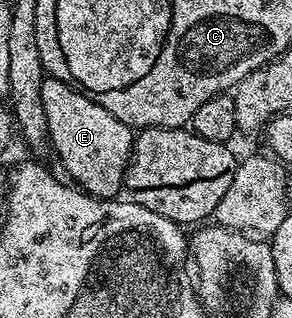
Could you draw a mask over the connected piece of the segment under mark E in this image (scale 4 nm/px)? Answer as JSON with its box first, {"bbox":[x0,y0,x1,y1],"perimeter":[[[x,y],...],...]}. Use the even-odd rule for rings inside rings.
{"bbox":[43,78,134,200],"perimeter":[[[46,78],[43,82],[43,110],[47,113],[49,144],[57,151],[60,167],[67,170],[69,180],[82,192],[97,196],[101,200],[116,197],[122,191],[125,171],[129,169],[129,158],[133,155],[134,129],[128,128],[115,114],[107,114],[103,106],[91,102],[82,92],[76,92],[70,84],[61,80]]]}

